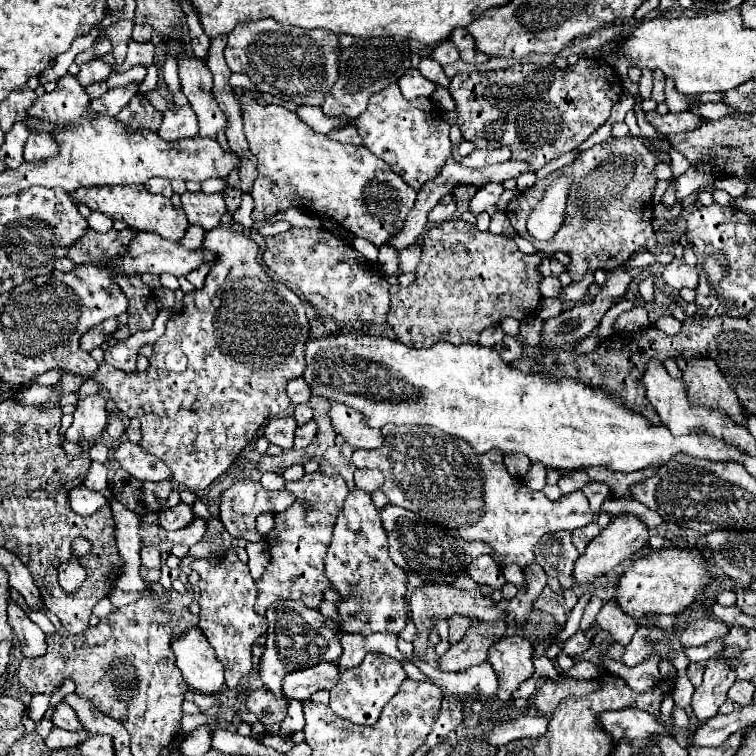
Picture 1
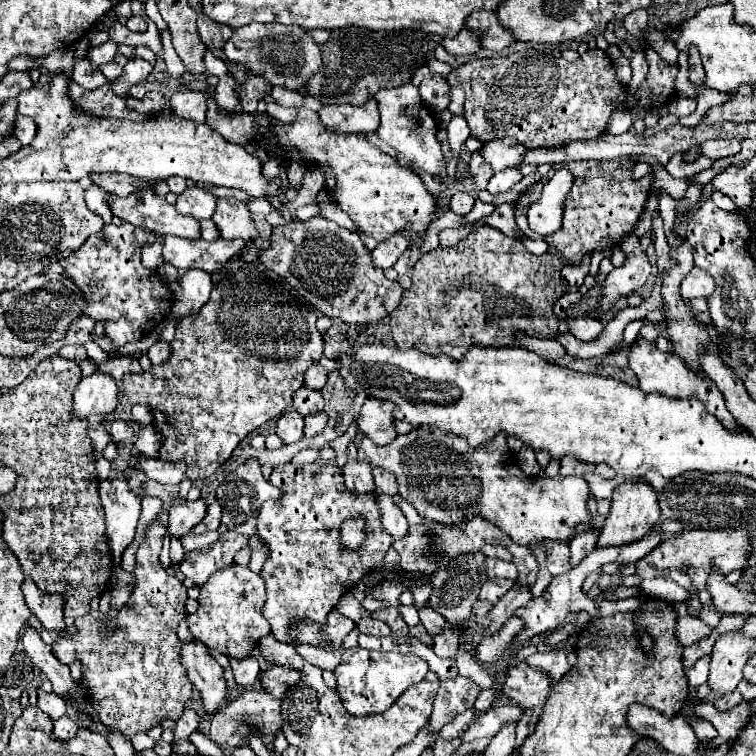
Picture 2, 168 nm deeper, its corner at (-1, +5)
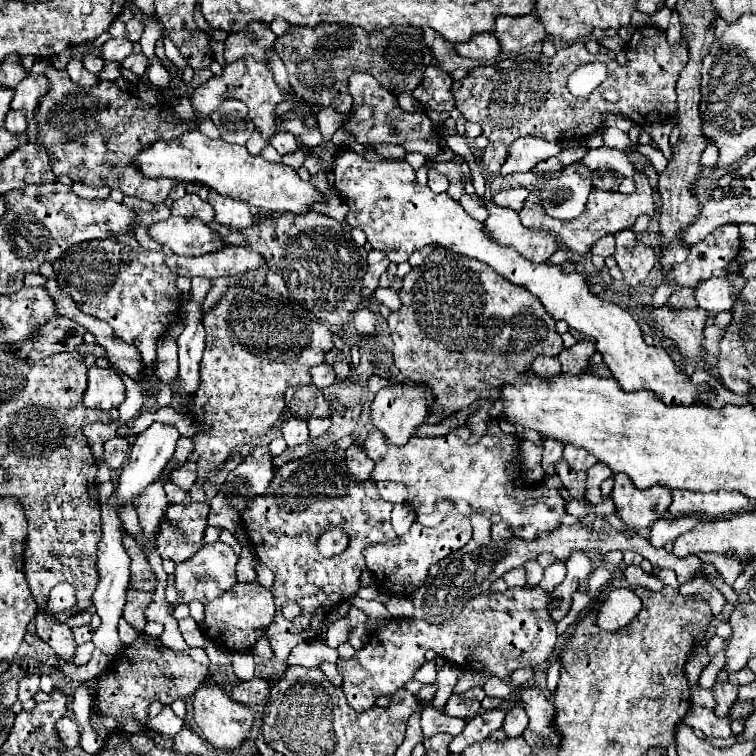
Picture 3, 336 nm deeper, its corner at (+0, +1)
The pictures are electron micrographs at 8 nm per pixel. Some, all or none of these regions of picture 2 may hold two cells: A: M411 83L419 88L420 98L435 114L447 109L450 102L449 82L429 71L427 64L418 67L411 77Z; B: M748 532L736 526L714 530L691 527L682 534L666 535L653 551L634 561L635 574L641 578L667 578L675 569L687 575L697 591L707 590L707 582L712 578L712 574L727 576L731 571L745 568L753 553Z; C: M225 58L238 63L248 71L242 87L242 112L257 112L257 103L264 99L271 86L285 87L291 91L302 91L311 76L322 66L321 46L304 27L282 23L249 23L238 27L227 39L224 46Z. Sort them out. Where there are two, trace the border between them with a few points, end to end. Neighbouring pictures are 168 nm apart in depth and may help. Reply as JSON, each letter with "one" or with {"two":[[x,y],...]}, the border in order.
{"A":"one","B":"one","C":{"two":[[248,72],[258,74],[270,86]]}}

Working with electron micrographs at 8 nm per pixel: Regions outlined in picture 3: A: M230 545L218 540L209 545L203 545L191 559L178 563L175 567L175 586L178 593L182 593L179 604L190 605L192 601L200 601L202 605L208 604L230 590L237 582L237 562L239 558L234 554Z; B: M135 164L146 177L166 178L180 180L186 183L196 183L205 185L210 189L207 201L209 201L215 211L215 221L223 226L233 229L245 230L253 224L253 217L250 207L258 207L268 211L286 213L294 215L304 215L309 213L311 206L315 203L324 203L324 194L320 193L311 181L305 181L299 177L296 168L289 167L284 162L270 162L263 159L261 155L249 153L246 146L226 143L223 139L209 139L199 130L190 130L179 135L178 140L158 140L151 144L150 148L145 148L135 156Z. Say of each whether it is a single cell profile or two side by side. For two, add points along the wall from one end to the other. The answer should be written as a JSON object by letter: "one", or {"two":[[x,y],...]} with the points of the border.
{"A":"one","B":{"two":[[210,190],[215,189],[220,194],[242,200],[250,206]]}}

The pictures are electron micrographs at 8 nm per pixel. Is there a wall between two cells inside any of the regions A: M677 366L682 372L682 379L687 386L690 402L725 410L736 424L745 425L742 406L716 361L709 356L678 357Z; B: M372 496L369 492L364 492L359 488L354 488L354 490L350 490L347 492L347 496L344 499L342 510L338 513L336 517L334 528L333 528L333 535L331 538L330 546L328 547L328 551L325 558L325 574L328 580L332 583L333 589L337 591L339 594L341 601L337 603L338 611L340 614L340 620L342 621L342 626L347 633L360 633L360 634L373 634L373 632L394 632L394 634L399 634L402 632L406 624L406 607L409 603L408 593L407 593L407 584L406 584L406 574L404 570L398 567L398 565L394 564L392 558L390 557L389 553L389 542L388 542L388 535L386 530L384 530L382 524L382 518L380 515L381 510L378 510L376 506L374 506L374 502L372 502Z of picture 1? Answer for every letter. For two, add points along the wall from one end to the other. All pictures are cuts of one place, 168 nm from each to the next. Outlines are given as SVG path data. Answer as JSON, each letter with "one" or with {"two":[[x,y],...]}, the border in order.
{"A":"one","B":"one"}

